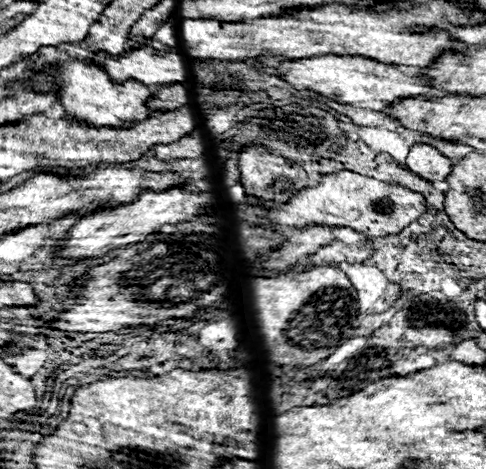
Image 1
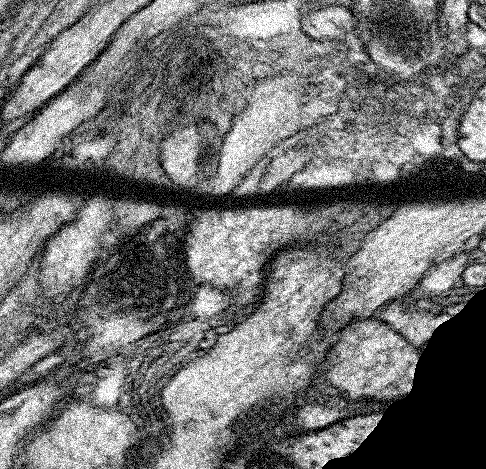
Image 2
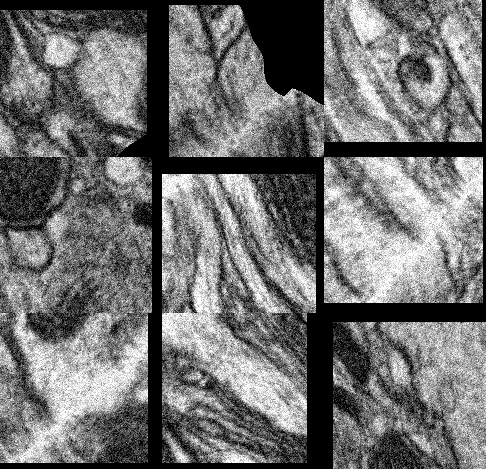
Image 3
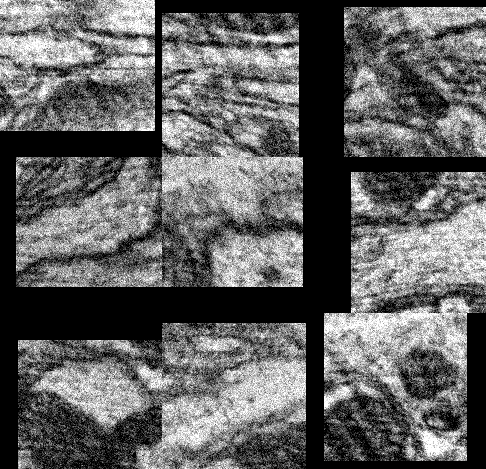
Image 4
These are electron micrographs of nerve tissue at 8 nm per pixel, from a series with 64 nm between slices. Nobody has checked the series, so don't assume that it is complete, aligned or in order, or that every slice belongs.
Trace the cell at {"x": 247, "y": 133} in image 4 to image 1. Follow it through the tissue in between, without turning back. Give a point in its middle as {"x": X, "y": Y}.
{"x": 268, "y": 175}

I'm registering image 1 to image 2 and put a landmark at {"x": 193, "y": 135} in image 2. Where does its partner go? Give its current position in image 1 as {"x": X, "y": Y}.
{"x": 281, "y": 160}

